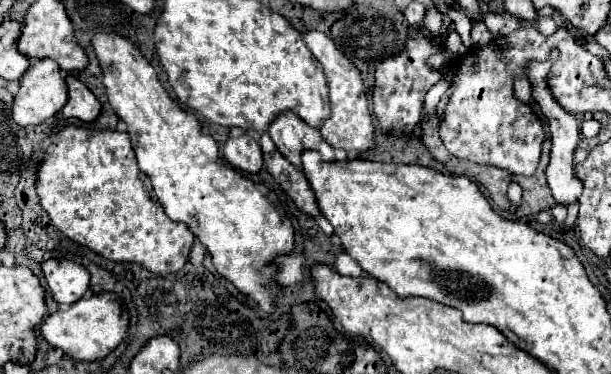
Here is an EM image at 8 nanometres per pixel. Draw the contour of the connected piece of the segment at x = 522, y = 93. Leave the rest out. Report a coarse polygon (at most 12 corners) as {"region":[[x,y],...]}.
{"region":[[526,78],[514,80],[514,96],[534,106],[532,84]]}

